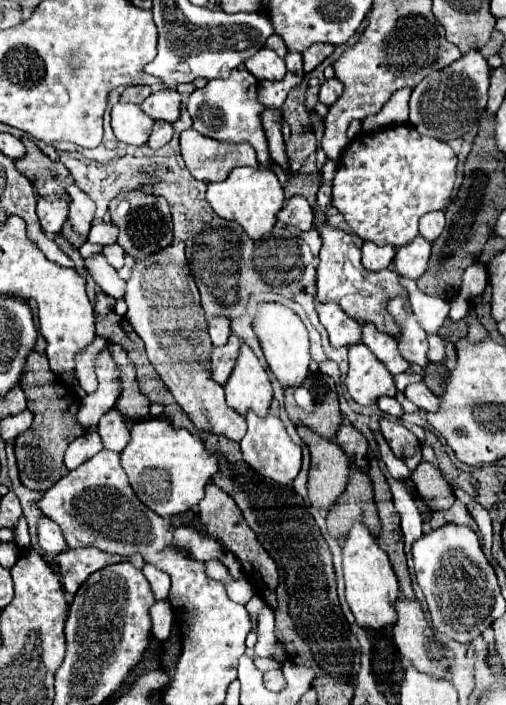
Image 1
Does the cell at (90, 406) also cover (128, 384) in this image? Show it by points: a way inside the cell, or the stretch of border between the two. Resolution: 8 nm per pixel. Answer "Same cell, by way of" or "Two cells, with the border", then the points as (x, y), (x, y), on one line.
Two cells, with the border (110, 350), (120, 371), (119, 383), (121, 384), (120, 395), (114, 408)

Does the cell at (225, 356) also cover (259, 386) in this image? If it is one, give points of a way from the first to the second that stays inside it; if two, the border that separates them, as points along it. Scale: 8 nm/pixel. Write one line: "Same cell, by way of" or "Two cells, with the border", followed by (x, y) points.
Two cells, with the border (224, 386), (227, 382), (227, 379), (229, 378), (229, 375), (231, 375), (233, 367), (235, 367), (236, 358), (238, 357), (239, 349), (242, 342)

